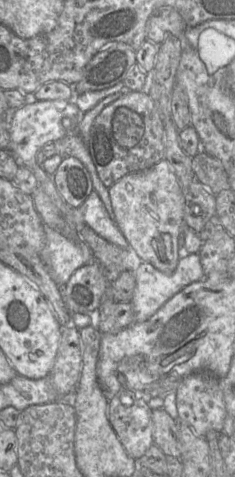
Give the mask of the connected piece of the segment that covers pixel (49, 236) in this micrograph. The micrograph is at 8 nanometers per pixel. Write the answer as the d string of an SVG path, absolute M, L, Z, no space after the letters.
M47 225L44 231L46 241L40 257L54 282L63 287L79 267L93 262L92 250L84 241L76 243Z

